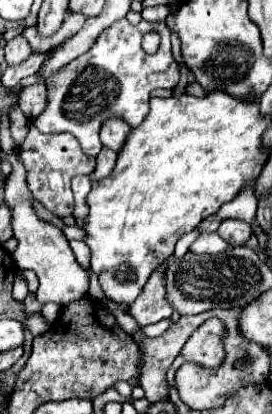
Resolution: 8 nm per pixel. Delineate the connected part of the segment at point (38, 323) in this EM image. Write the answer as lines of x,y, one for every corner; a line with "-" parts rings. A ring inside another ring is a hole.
38,313
38,315
30,315
30,317
26,319
26,323
28,323
28,329
30,329
32,335
42,335
42,333
46,333
46,329
48,329
48,325
46,325
44,319
40,317
40,313

